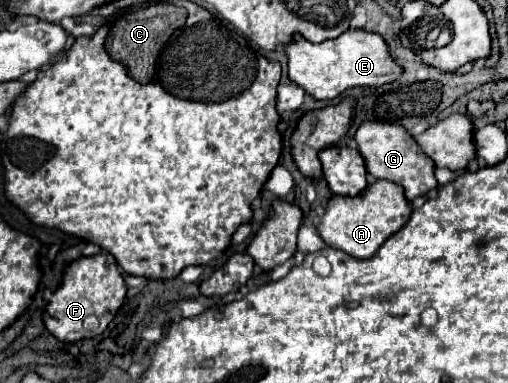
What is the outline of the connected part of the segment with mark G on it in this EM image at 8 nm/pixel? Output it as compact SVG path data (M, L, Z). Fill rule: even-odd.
M364 122L358 128L354 140L358 142L358 150L366 162L368 174L400 184L410 202L418 196L424 196L428 190L438 188L438 182L434 178L434 162L430 162L428 156L418 148L416 140L406 132L406 128L386 122Z

